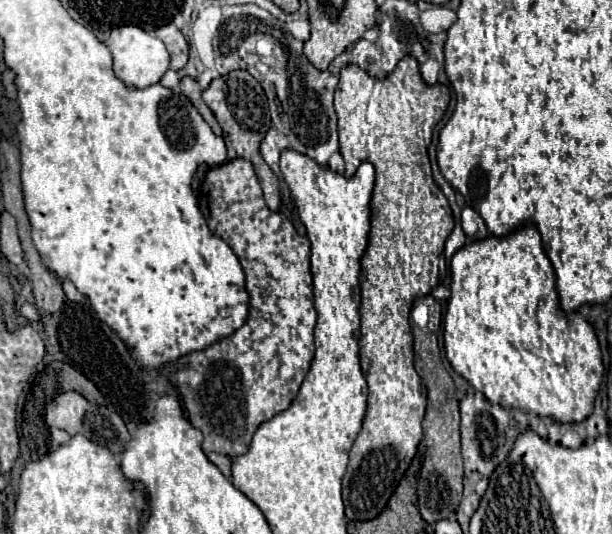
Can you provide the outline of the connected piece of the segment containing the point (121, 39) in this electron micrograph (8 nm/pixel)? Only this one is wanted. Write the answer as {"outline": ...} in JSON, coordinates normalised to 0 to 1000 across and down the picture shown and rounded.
{"outline":[[[194,49],[194,52],[188,52],[181,60],[178,75],[175,75],[175,90],[185,101],[188,142],[198,146],[208,161],[221,161],[221,165],[250,161],[276,131],[276,101],[270,94],[270,82],[260,71],[243,67],[237,56],[230,56],[224,49]]]}

